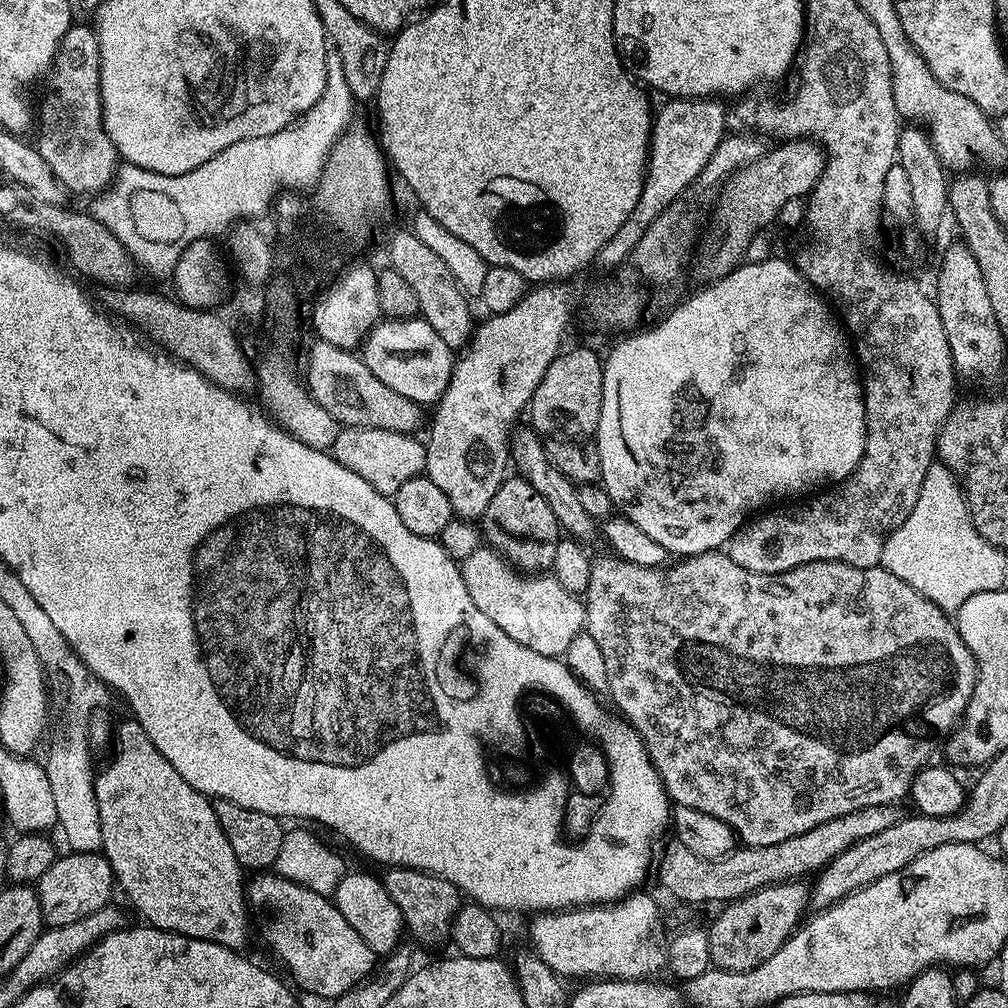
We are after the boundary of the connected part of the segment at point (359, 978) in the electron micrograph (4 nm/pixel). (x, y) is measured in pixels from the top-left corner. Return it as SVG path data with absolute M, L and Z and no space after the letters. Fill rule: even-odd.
M272 870L253 876L256 877L253 880L251 877L246 884L246 899L255 931L256 928L260 931L265 946L284 963L285 970L292 975L291 983L301 993L313 992L316 996L335 998L346 994L351 988L373 975L378 964L377 953L372 952L370 946L366 946L366 942L362 942L358 930L354 930L354 926L350 926L350 922L342 918L342 914L329 897L318 894Z

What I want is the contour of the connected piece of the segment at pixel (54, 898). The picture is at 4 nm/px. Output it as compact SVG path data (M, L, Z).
M69 851L67 855L57 855L50 870L46 870L40 875L38 881L44 923L49 928L78 922L78 918L86 918L86 914L94 914L94 910L102 910L113 899L112 867L103 854Z

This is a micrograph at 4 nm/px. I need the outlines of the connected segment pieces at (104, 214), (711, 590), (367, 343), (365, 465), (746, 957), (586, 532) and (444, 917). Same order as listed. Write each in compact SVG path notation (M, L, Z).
M337 49L328 51L327 74L322 98L318 98L318 102L314 102L314 106L310 106L310 110L306 110L306 114L302 114L295 124L278 130L278 134L266 134L266 138L246 138L242 142L234 142L234 146L226 146L222 154L214 154L210 162L202 162L202 166L186 174L158 174L127 162L121 163L117 167L114 183L91 201L90 213L113 232L143 271L145 268L148 272L167 277L174 272L183 251L195 240L216 238L219 232L227 233L239 221L264 216L275 205L282 190L311 189L320 179L332 147L348 131L353 123L352 111L358 107L350 85L346 83L346 70L342 69L342 58Z
M717 550L715 552L703 552L697 556L689 556L687 558L677 559L675 562L669 563L667 566L659 568L647 568L646 566L636 566L634 562L626 562L621 560L615 554L607 554L608 556L596 556L590 566L590 586L584 591L582 597L584 602L584 616L586 619L586 631L591 638L598 642L598 647L602 650L603 661L606 662L606 678L608 679L607 695L612 696L614 703L620 707L620 713L627 723L635 728L637 734L644 739L646 750L650 754L652 764L658 770L658 774L664 783L664 789L668 791L669 801L673 805L681 804L682 806L690 806L690 810L702 810L702 814L714 814L714 818L718 818L722 822L726 822L726 826L730 826L736 831L736 839L741 845L749 848L762 848L764 846L774 846L780 842L786 842L788 838L794 838L800 834L806 834L808 830L814 830L816 826L824 822L830 822L839 816L846 816L852 811L850 810L850 792L846 792L846 786L842 784L840 776L838 776L838 764L846 764L846 756L850 758L854 748L860 746L868 746L874 740L878 740L878 736L888 734L888 730L898 732L900 724L904 722L904 732L908 732L908 728L912 728L912 732L916 732L918 740L930 740L933 735L940 731L945 732L955 729L962 719L961 709L955 708L955 704L967 701L970 695L970 689L974 683L976 675L976 660L970 654L970 650L962 642L962 638L958 634L953 617L944 609L938 607L934 602L930 602L930 598L926 598L922 594L918 594L918 590L914 590L914 586L910 586L906 582L902 582L902 578L898 578L898 574L890 574L890 570L886 570L882 566L874 568L859 568L858 566L850 566L849 564L835 564L834 562L814 562L813 564L803 564L801 568L794 570L786 570L779 572L773 576L763 576L760 572L751 572L742 566L738 566L738 562L734 562L728 557L727 551Z
M384 318L369 330L368 337L364 339L362 359L370 374L379 378L385 386L390 386L390 390L406 394L406 398L410 398L415 404L432 406L442 398L452 377L454 349L446 346L434 326L427 324L423 318Z
M341 427L338 438L334 438L330 449L332 459L346 470L354 470L358 478L370 482L374 490L389 498L395 496L405 482L421 475L426 466L426 444L423 439L407 432L394 430L370 430L369 428Z
M804 882L771 884L756 892L749 892L740 900L725 903L717 911L721 912L717 914L716 921L706 928L713 965L726 974L762 966L762 962L766 962L766 958L770 958L770 954L781 948L796 931L805 915L804 907L807 909L809 904L810 888Z
M517 427L510 437L510 460L515 471L550 502L550 510L554 510L554 518L558 518L561 529L571 539L581 542L589 542L598 536L598 522L590 514L586 514L586 509L582 506L582 501L578 498L578 487L572 481L567 480L552 462L549 449L545 441L531 427Z
M389 867L382 879L386 886L386 894L394 898L394 906L404 919L407 935L413 936L424 948L436 948L439 944L448 944L452 938L452 923L462 903L462 894L450 882L419 872L413 868Z

